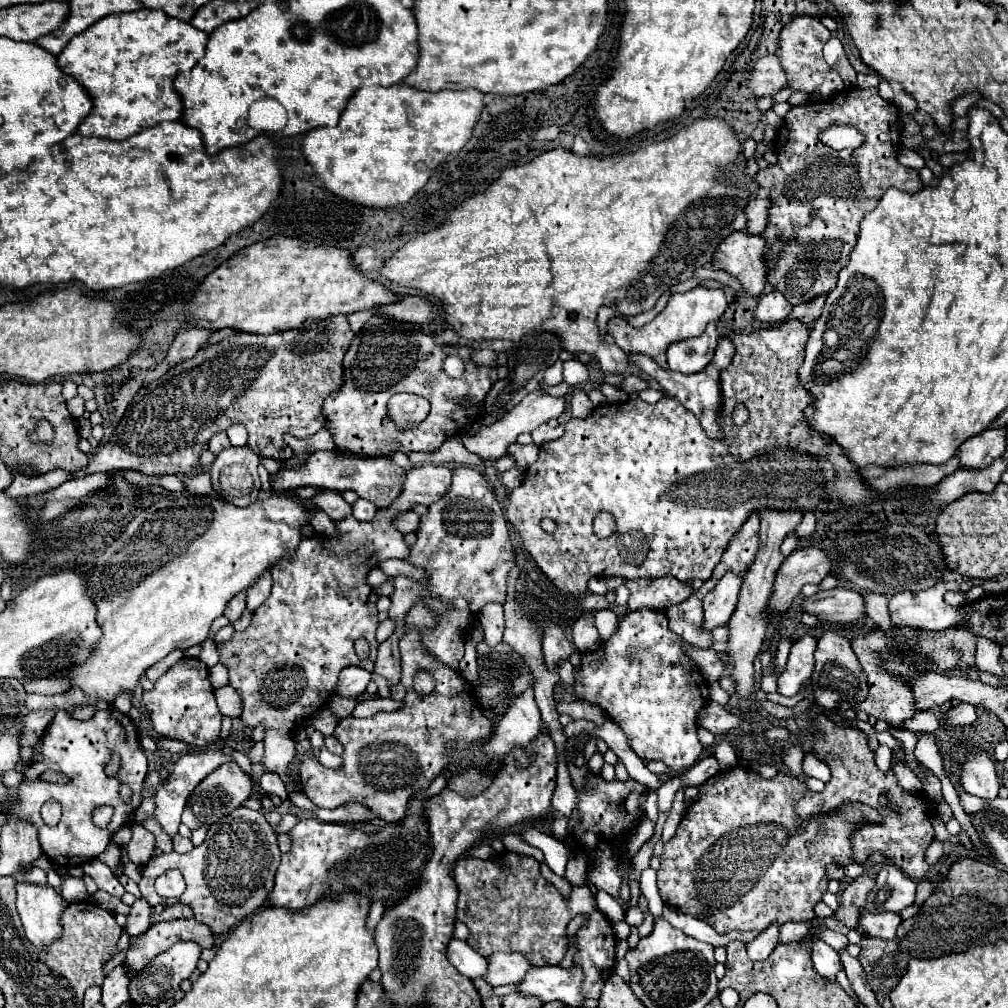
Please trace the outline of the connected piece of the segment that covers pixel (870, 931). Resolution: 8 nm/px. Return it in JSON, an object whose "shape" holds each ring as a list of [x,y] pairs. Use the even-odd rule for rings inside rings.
{"shape":[[[860,912],[860,924],[866,930],[866,936],[878,936],[884,940],[892,940],[896,936],[896,928],[900,926],[902,918],[900,914],[870,914],[870,912]]]}

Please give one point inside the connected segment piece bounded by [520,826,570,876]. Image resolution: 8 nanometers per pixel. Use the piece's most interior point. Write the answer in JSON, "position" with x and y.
{"position":[555,852]}

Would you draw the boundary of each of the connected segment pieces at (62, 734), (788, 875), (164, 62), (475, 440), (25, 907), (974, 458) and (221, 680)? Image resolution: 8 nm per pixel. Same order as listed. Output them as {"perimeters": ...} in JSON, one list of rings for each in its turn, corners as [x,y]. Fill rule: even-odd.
{"perimeters":[[[[112,708],[98,710],[96,716],[90,718],[88,722],[74,720],[64,710],[58,710],[52,724],[48,726],[48,730],[44,734],[42,746],[38,746],[36,750],[44,756],[44,760],[34,762],[28,768],[28,772],[24,774],[26,780],[20,784],[18,802],[12,804],[10,814],[18,816],[18,818],[28,818],[30,822],[36,824],[36,828],[40,832],[40,846],[54,864],[64,866],[64,868],[80,866],[106,850],[112,834],[120,826],[124,826],[126,822],[132,820],[132,812],[140,804],[142,782],[146,776],[146,752],[142,750],[142,746],[138,742],[138,730],[128,716],[124,716]],[[112,752],[120,754],[120,770],[114,776],[106,776],[104,766],[108,764]],[[46,770],[64,772],[72,780],[68,784],[46,782],[46,780],[42,780],[42,774]],[[120,784],[130,786],[130,790],[132,790],[130,800],[122,800]],[[50,798],[54,798],[62,804],[62,818],[54,828],[46,826],[40,816],[42,804],[48,802]],[[104,804],[110,804],[114,808],[114,814],[106,828],[98,828],[92,822],[92,812]]],[[[744,764],[718,772],[716,778],[706,780],[700,786],[696,802],[682,816],[676,834],[664,844],[658,870],[660,898],[680,912],[710,924],[718,934],[732,930],[762,932],[772,922],[814,920],[814,906],[828,890],[826,866],[852,864],[850,834],[864,822],[882,822],[882,816],[864,804],[844,804],[834,814],[804,822],[794,814],[794,804],[804,792],[806,784],[792,774],[778,772],[774,778],[766,780]]],[[[140,8],[126,14],[110,14],[98,20],[94,26],[86,28],[82,34],[74,36],[66,44],[66,50],[58,54],[56,64],[64,74],[76,78],[76,82],[80,82],[80,86],[86,88],[88,96],[92,98],[92,110],[86,120],[80,122],[76,134],[124,140],[160,122],[180,120],[182,100],[178,94],[174,94],[174,78],[178,72],[192,70],[192,66],[202,58],[206,42],[208,34],[204,34],[202,30],[194,30],[194,26],[190,26],[188,22],[168,18],[166,14],[162,14],[162,10],[152,8]]],[[[534,390],[518,406],[514,406],[510,412],[506,412],[492,426],[480,426],[480,430],[474,436],[464,436],[462,438],[462,444],[468,448],[468,452],[478,454],[482,460],[498,460],[498,458],[504,456],[506,448],[512,442],[516,442],[516,438],[522,432],[532,432],[534,428],[538,428],[540,424],[548,422],[550,418],[558,418],[562,412],[564,412],[564,398],[554,398],[554,396],[544,394],[542,390]]],[[[16,884],[16,906],[22,918],[26,938],[40,948],[46,948],[52,940],[62,934],[60,914],[68,902],[48,884]]],[[[990,428],[984,430],[978,436],[968,438],[962,446],[960,446],[960,468],[986,468],[990,466],[990,462],[994,462],[996,458],[1000,458],[1006,450],[1006,432],[1000,428]]],[[[216,664],[210,668],[210,682],[214,688],[222,688],[228,684],[228,670],[224,664]]]]}

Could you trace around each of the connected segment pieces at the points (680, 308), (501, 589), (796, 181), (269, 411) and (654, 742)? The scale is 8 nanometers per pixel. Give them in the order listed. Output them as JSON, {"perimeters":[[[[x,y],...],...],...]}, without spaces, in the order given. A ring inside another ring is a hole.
{"perimeters":[[[[694,288],[684,294],[672,294],[666,308],[648,324],[642,328],[630,326],[624,318],[614,316],[608,320],[608,334],[614,336],[614,342],[628,354],[646,354],[650,356],[658,366],[666,368],[666,350],[670,344],[686,338],[696,338],[706,330],[708,322],[718,320],[726,310],[726,296],[722,290],[710,290],[710,288]]],[[[466,466],[452,470],[452,486],[448,494],[430,504],[428,514],[420,518],[418,540],[412,546],[408,562],[426,570],[428,586],[404,576],[394,578],[396,592],[390,596],[390,618],[396,622],[396,632],[380,644],[374,668],[374,672],[384,676],[390,686],[400,682],[398,638],[402,638],[402,630],[406,630],[406,612],[418,598],[428,598],[426,602],[430,602],[430,608],[436,610],[440,618],[434,629],[423,630],[422,642],[438,662],[454,670],[458,670],[464,656],[466,634],[480,608],[488,602],[504,604],[506,578],[514,566],[514,550],[508,538],[508,522],[502,512],[502,502],[480,472]]],[[[848,88],[842,94],[832,96],[830,100],[814,100],[804,106],[794,106],[788,110],[784,124],[778,128],[774,138],[774,150],[778,154],[778,162],[764,170],[758,170],[756,182],[758,186],[770,192],[770,208],[768,208],[768,224],[760,234],[766,242],[764,258],[766,258],[766,278],[768,284],[782,292],[784,298],[796,306],[800,302],[810,302],[820,294],[828,294],[834,290],[838,272],[850,260],[850,252],[856,246],[858,230],[864,214],[876,208],[886,188],[898,188],[904,192],[920,192],[918,170],[906,168],[898,164],[898,142],[900,142],[900,124],[898,110],[892,102],[880,98],[876,88]],[[826,124],[852,124],[864,136],[866,144],[856,150],[840,150],[834,152],[818,140],[818,134],[826,130]]],[[[330,316],[320,320],[320,340],[318,324],[308,324],[302,330],[278,332],[274,336],[258,334],[232,334],[220,344],[198,350],[198,354],[182,366],[168,370],[162,378],[140,388],[128,406],[118,430],[108,444],[96,452],[88,466],[80,472],[74,472],[74,478],[94,474],[94,472],[112,472],[112,470],[136,470],[140,474],[190,474],[200,464],[200,454],[208,448],[208,442],[214,434],[224,432],[232,424],[244,424],[248,428],[248,446],[254,454],[274,460],[290,460],[292,450],[284,440],[284,434],[296,438],[308,438],[316,434],[324,424],[320,414],[322,402],[326,396],[336,392],[342,386],[342,360],[350,348],[354,334],[350,332],[346,316]]],[[[634,610],[620,618],[616,632],[600,644],[594,652],[582,654],[580,670],[574,672],[570,686],[558,684],[554,688],[556,702],[586,700],[600,706],[610,720],[614,720],[630,740],[630,746],[642,760],[660,760],[672,772],[690,768],[704,750],[698,742],[696,714],[708,704],[708,682],[704,680],[696,662],[682,650],[684,640],[666,626],[666,612],[662,610]]]]}

